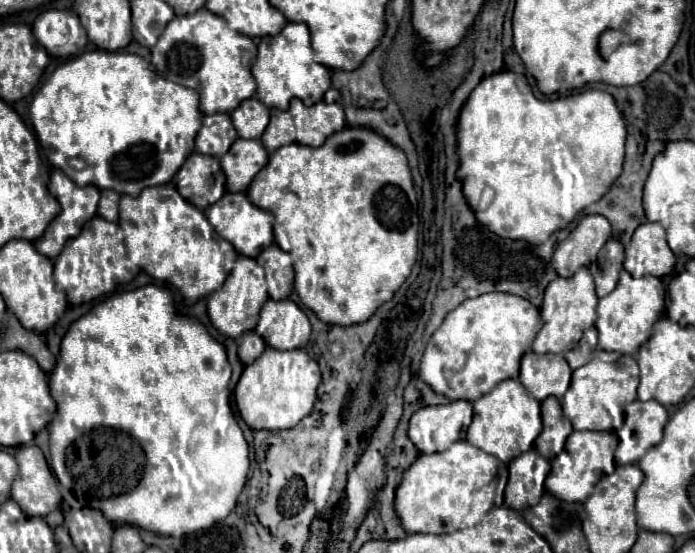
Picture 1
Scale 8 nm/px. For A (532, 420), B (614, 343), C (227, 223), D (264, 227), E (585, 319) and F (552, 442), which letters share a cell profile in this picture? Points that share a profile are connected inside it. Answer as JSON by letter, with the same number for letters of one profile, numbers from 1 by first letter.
{"A":1,"B":2,"C":3,"D":3,"E":4,"F":5}

